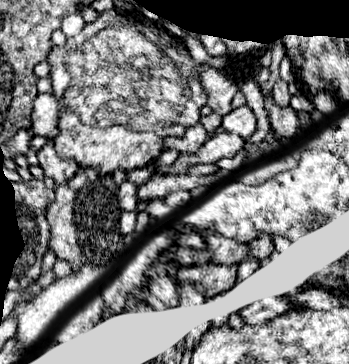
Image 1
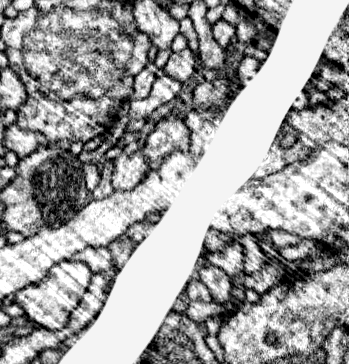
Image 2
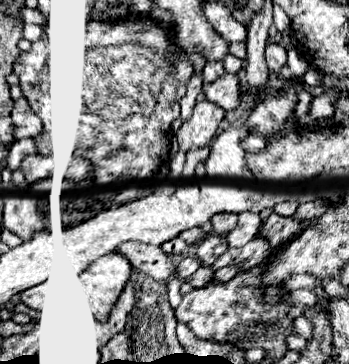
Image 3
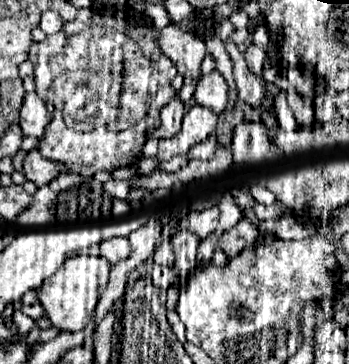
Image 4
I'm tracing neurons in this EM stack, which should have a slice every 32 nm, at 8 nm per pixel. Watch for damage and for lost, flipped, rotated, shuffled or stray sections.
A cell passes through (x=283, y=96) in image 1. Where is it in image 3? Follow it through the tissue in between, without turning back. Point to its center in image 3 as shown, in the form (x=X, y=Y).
(x=276, y=56)

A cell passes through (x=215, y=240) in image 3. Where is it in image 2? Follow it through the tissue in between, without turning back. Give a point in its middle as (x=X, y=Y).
(x=218, y=283)

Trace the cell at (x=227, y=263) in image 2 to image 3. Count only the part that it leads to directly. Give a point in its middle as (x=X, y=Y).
(x=245, y=231)

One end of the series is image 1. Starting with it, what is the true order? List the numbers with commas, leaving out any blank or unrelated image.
1, 4, 2, 3

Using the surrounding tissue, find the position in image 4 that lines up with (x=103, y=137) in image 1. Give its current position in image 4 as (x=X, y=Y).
(x=84, y=143)

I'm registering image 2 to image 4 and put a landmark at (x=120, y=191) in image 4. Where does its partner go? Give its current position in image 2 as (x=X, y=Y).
(x=93, y=159)

